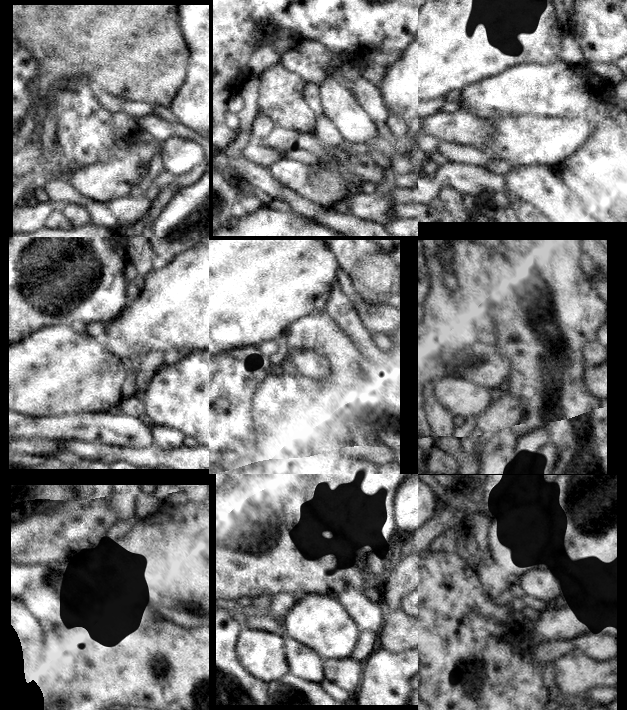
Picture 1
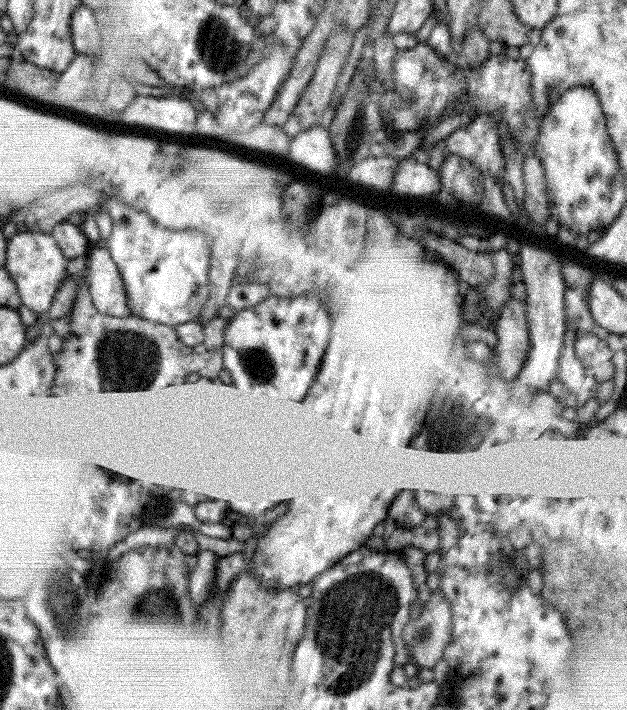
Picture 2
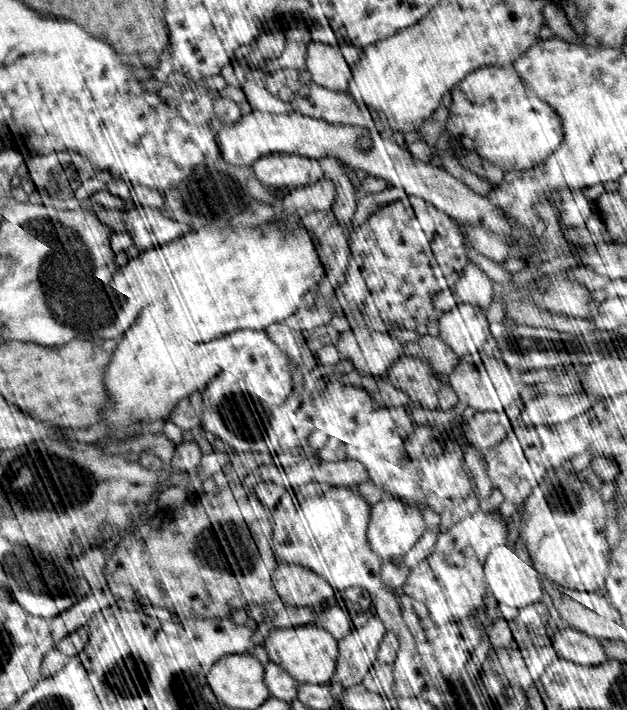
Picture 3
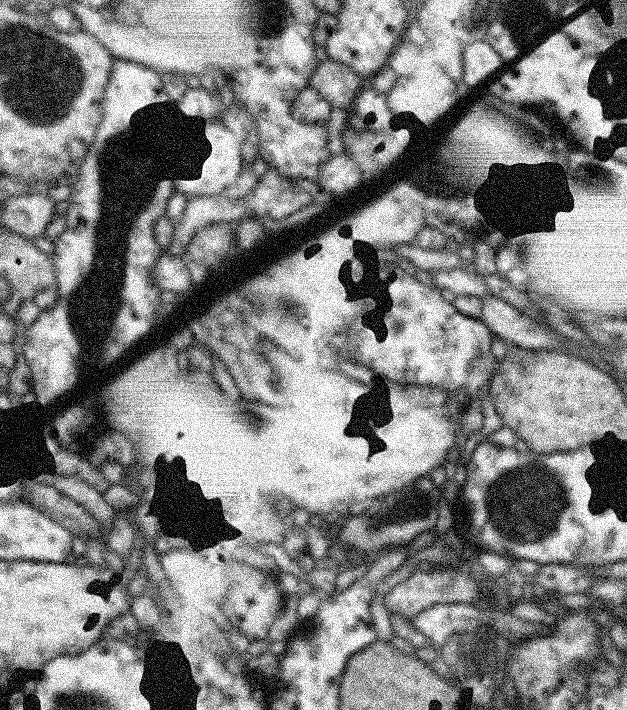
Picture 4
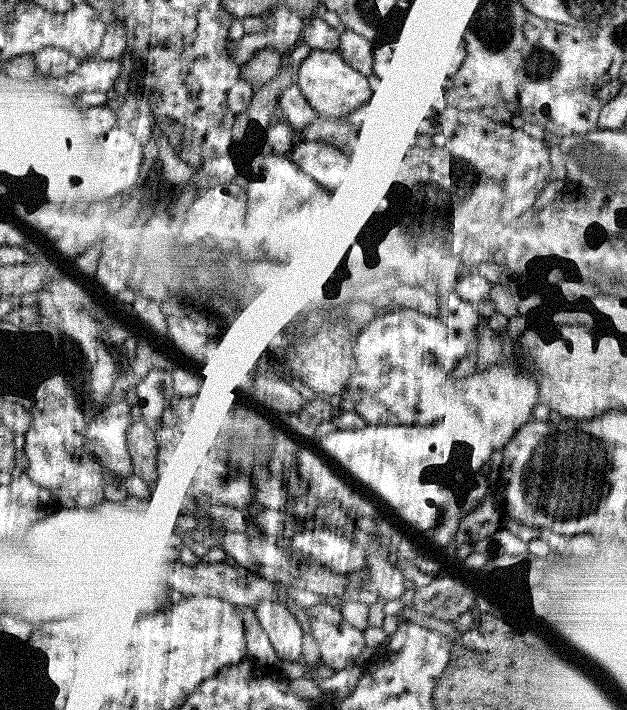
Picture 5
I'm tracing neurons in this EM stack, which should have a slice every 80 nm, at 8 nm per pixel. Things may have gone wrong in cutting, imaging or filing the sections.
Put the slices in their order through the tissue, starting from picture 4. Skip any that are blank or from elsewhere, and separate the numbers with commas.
4, 1, 5, 2, 3

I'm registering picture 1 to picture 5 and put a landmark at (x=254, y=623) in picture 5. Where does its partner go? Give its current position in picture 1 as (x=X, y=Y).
(x=365, y=107)

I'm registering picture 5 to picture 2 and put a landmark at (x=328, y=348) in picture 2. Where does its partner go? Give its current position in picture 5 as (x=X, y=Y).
(x=390, y=427)

